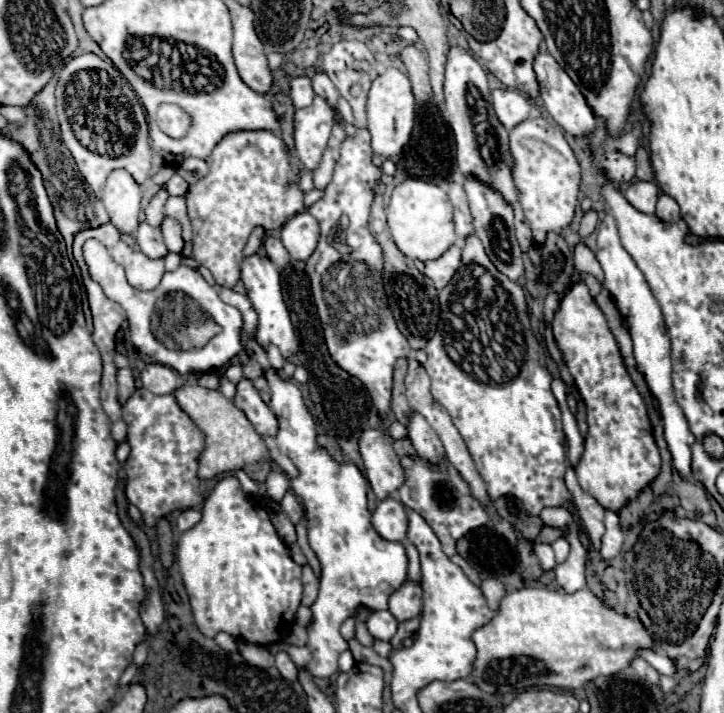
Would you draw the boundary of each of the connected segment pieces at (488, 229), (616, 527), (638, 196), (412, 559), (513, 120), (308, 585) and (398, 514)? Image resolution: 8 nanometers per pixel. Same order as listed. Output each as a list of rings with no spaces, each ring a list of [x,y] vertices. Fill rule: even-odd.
[[[467,176],[463,180],[463,188],[469,196],[469,208],[473,214],[475,234],[483,242],[487,256],[497,266],[497,270],[503,272],[505,276],[509,276],[511,280],[521,278],[523,276],[523,258],[521,258],[523,254],[521,254],[521,248],[519,248],[517,238],[515,238],[511,204],[507,204],[507,200],[499,192],[495,192],[495,188],[491,188],[489,184],[483,184],[483,180],[479,180],[475,176]]]
[[[611,510],[605,512],[605,528],[607,530],[605,530],[603,540],[601,540],[601,556],[603,556],[603,560],[609,562],[621,552],[621,546],[625,540],[625,530],[619,524],[617,512],[611,512]]]
[[[639,180],[631,184],[625,192],[625,198],[629,200],[629,204],[635,206],[643,214],[655,212],[657,196],[659,196],[659,188],[653,182],[639,182]]]
[[[407,544],[407,552],[409,552],[408,578],[413,582],[421,584],[421,564],[419,564],[419,552],[413,544]]]
[[[495,90],[493,92],[493,108],[499,122],[511,130],[515,124],[521,124],[531,114],[531,102],[515,92],[515,90]]]
[[[303,566],[303,588],[305,588],[305,592],[303,592],[303,602],[301,604],[311,606],[317,598],[317,592],[319,592],[319,580],[313,574],[311,566]]]
[[[389,496],[377,504],[371,516],[371,524],[385,540],[403,542],[407,536],[407,514],[395,496]]]

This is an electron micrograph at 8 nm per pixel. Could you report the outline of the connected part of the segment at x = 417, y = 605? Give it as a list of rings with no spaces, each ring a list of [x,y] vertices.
[[[407,580],[399,590],[389,598],[389,612],[399,620],[411,620],[421,612],[421,586]]]

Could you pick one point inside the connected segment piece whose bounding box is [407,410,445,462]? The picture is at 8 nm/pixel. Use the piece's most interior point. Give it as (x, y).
(428, 446)

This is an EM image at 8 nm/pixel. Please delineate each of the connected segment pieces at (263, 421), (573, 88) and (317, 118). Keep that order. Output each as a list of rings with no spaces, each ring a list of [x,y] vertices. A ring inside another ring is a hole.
[[[241,380],[237,384],[235,406],[247,416],[247,420],[253,424],[253,428],[261,436],[277,436],[277,432],[279,432],[279,420],[271,412],[271,408],[261,400],[261,396],[253,388],[251,380]]]
[[[539,54],[535,58],[533,64],[535,72],[537,72],[537,80],[541,86],[541,102],[545,106],[545,110],[549,112],[549,116],[565,130],[565,134],[583,138],[583,136],[591,136],[597,128],[597,116],[595,112],[591,112],[591,106],[587,104],[587,100],[583,100],[583,94],[579,92],[577,84],[567,76],[567,72],[555,62],[555,58],[551,54]]]
[[[315,98],[311,106],[295,112],[295,150],[307,170],[319,166],[333,124],[333,110],[323,98]]]

